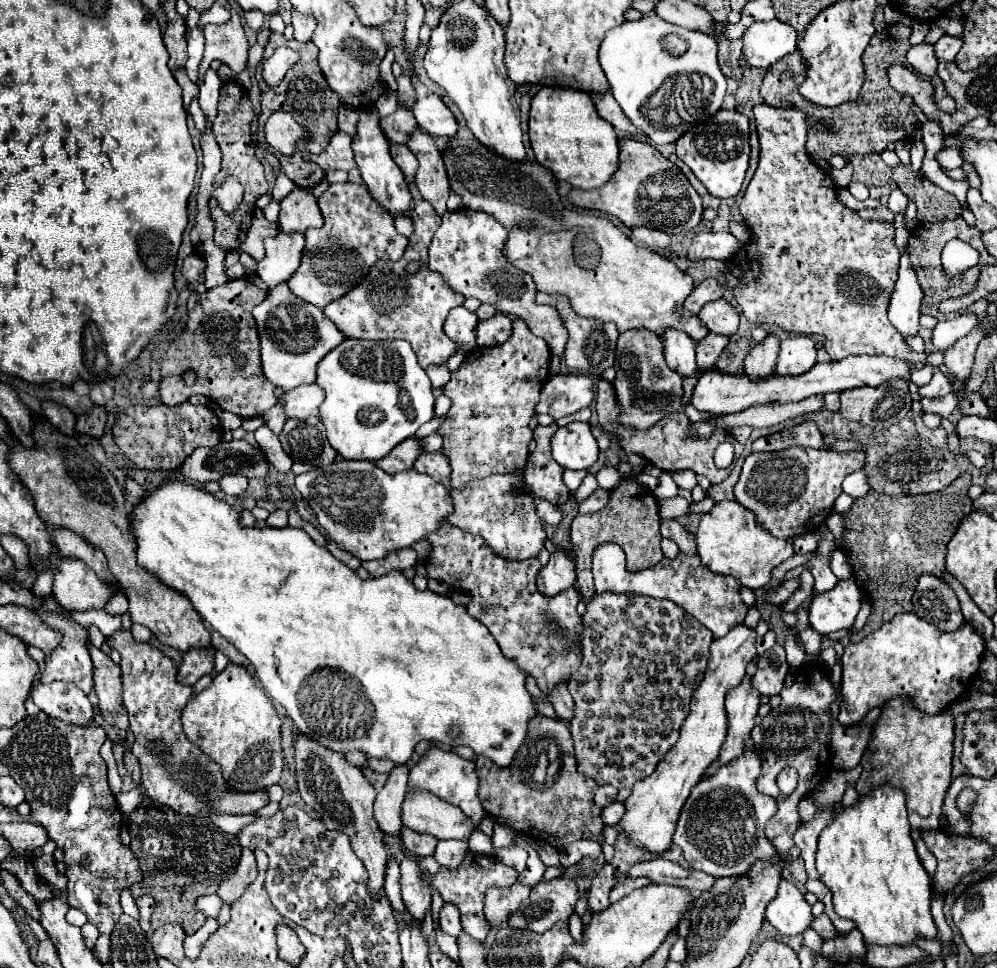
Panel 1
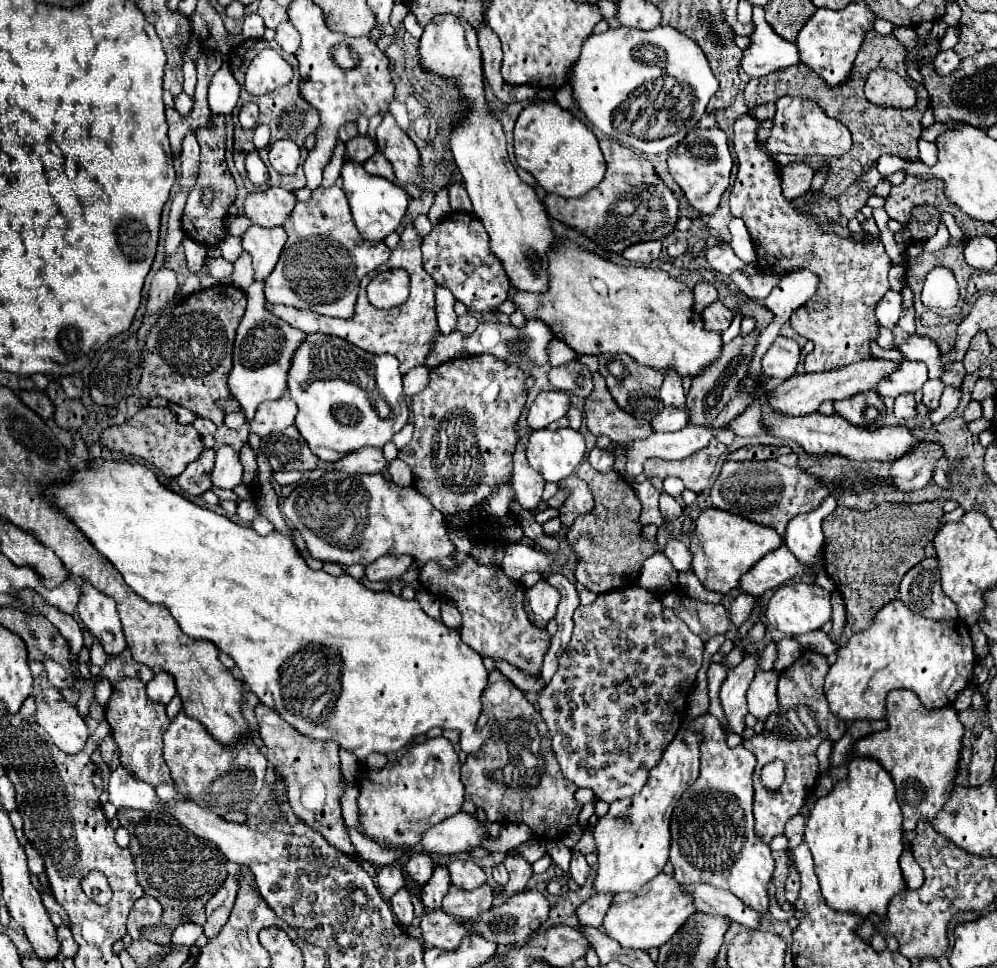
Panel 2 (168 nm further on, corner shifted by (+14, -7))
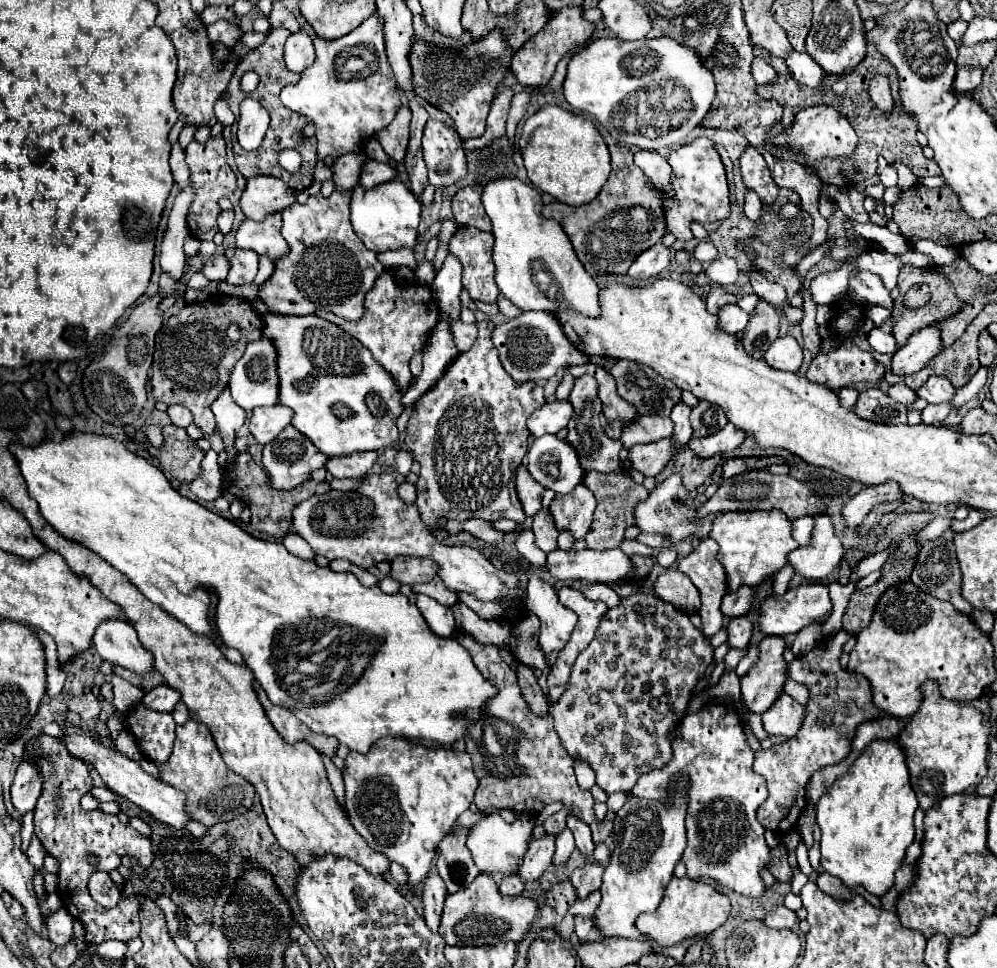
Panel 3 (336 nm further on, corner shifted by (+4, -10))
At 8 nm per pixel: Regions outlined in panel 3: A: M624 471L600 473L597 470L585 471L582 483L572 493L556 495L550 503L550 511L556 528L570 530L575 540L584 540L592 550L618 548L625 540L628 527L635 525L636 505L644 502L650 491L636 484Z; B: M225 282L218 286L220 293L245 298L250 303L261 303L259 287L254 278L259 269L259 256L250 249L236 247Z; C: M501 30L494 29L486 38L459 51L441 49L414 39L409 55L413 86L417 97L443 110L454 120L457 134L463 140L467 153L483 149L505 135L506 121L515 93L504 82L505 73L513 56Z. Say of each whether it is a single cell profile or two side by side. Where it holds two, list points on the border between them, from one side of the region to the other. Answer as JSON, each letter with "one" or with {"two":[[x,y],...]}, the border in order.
{"A":{"two":[[580,483],[583,483],[593,494],[596,503],[590,525],[583,538]]},"B":{"two":[[225,282],[233,284],[253,283]]},"C":{"two":[[503,82],[496,87],[485,119],[483,133],[463,141]]}}

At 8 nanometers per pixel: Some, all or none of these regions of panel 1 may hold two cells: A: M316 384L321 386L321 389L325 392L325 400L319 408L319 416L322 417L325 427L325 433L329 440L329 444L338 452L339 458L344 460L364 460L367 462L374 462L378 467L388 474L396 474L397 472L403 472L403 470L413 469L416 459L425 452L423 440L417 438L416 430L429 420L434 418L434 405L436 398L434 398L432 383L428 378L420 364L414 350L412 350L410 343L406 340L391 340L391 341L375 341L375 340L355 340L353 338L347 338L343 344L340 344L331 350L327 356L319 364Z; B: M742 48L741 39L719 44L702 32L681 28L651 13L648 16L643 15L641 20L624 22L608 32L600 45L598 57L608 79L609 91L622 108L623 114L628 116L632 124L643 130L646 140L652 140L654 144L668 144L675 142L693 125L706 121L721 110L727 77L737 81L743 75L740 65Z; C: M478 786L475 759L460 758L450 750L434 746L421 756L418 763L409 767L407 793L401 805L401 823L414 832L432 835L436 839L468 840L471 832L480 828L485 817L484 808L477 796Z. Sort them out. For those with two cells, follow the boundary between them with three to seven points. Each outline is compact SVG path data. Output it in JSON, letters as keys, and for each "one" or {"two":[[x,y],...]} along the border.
{"A":{"two":[[414,436],[412,435],[398,443],[376,462]]},"B":{"two":[[720,44],[716,60],[719,69],[726,77]]},"C":{"two":[[407,791],[410,789],[431,791],[437,796],[453,803],[471,821],[475,828]]}}

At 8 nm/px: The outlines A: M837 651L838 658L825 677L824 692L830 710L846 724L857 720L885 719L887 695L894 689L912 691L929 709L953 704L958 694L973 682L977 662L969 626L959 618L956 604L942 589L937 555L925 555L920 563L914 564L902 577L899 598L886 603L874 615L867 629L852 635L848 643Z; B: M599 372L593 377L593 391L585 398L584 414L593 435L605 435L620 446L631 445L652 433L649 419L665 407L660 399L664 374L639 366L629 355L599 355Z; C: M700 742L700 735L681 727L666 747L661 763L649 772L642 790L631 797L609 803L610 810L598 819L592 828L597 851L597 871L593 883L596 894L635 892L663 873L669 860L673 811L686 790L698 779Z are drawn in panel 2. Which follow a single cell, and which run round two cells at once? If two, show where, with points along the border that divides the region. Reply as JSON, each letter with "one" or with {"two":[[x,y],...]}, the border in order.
{"A":{"two":[[898,598],[912,610],[919,612],[927,618],[938,620],[958,618]]},"B":{"two":[[599,371],[605,381],[606,388],[615,401],[629,414],[648,421]]},"C":"one"}

